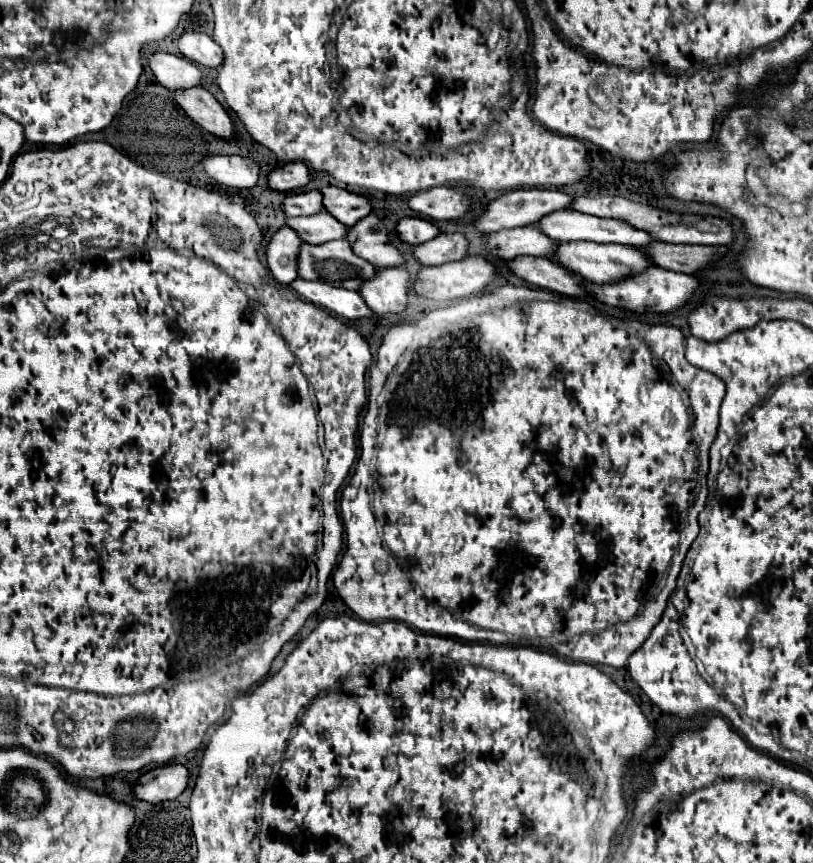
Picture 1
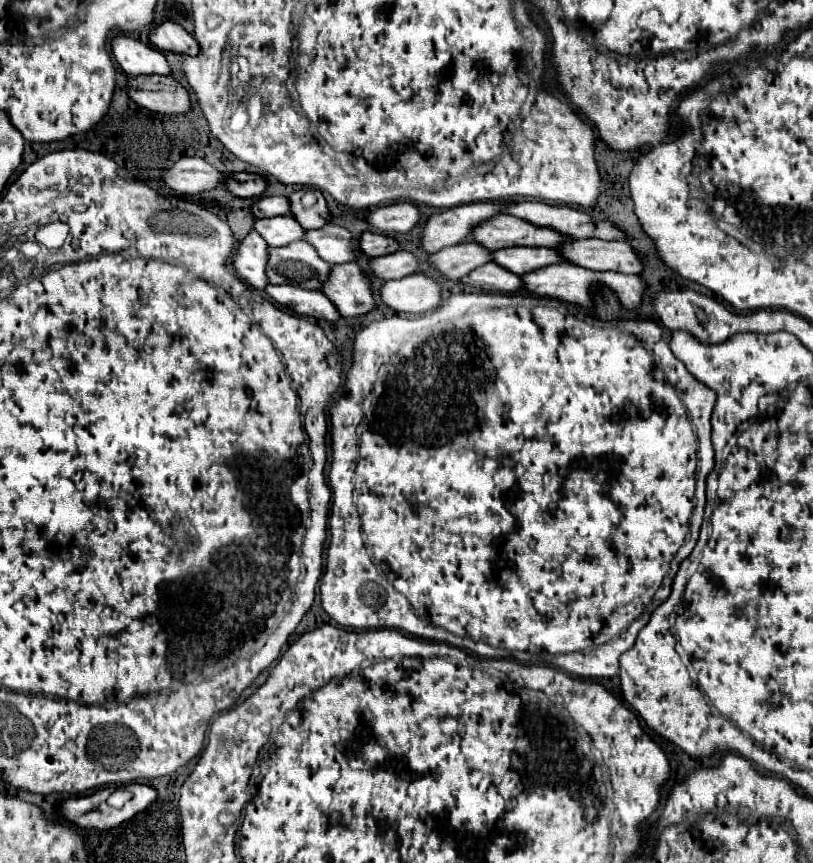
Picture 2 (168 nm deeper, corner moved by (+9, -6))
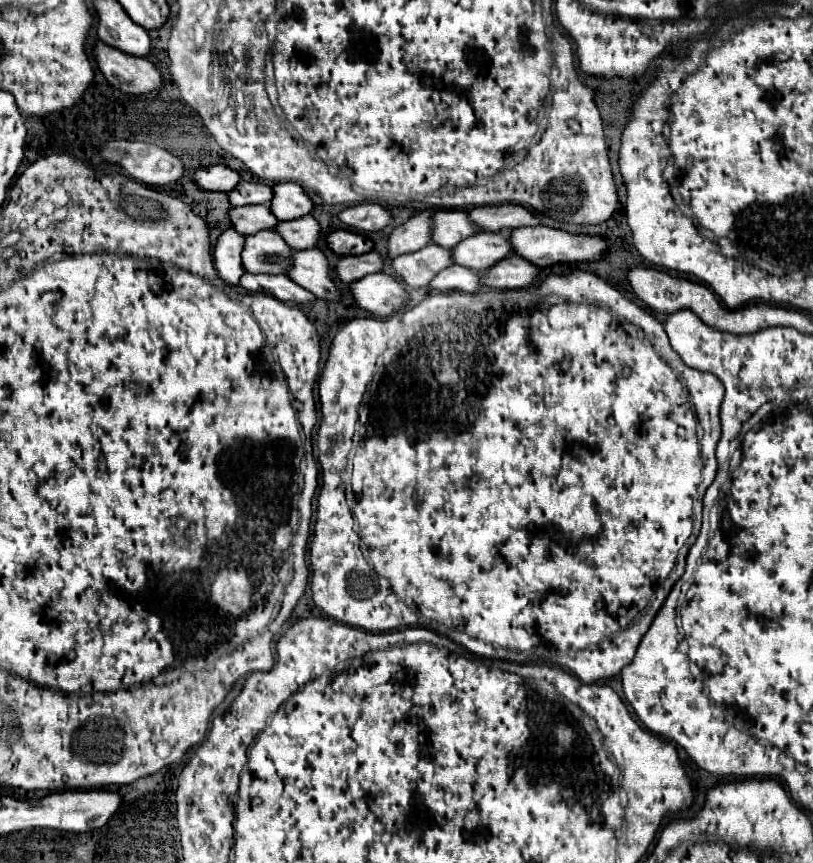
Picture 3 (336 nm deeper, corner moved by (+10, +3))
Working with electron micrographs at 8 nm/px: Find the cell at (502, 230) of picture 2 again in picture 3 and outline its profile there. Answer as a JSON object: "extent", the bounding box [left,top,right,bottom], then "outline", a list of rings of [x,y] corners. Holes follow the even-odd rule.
{"extent":[432,210,478,248],"outline":[[[438,210],[432,218],[432,242],[444,248],[454,248],[466,236],[478,234],[478,228],[466,220],[468,210]]]}

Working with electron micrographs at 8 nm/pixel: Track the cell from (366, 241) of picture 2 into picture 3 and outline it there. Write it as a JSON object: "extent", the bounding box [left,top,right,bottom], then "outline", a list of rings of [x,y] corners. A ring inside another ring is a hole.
{"extent":[328,230,374,256],"outline":[[[336,230],[328,234],[328,246],[342,256],[358,256],[374,248],[374,242],[362,234],[348,232],[348,230]]]}

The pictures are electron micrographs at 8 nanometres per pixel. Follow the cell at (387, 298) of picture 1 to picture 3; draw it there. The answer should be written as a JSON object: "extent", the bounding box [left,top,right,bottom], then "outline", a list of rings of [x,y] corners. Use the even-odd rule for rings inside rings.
{"extent":[288,250,342,302],"outline":[[[300,250],[294,254],[294,266],[288,274],[296,284],[310,290],[316,298],[340,302],[342,292],[336,286],[334,270],[328,264],[328,258],[322,250]]]}

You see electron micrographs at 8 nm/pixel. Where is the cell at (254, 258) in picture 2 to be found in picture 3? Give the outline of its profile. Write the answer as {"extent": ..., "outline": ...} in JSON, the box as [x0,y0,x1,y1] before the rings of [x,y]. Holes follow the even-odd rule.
{"extent":[214,228,246,286],"outline":[[[234,228],[222,232],[222,236],[216,242],[214,248],[214,266],[220,272],[220,278],[226,284],[236,286],[238,280],[246,274],[246,270],[242,268],[242,244],[246,236],[238,236],[238,232],[234,232]]]}

